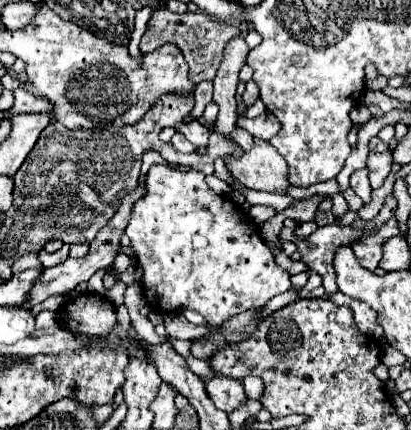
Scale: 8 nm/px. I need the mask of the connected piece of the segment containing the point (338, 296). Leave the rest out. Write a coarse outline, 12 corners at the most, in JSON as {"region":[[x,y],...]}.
{"region":[[341,291],[329,295],[335,305],[355,313],[355,325],[369,337],[383,337],[377,315],[363,301]]}

